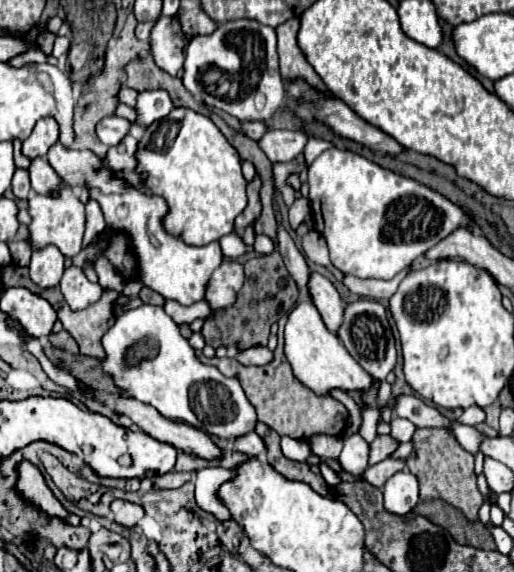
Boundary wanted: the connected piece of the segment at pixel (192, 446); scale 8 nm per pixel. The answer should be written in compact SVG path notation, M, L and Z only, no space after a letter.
M117 399L117 409L121 411L121 415L129 417L141 431L145 431L157 441L173 445L177 451L183 451L187 455L195 455L207 461L223 457L223 451L211 441L209 435L205 435L205 431L185 423L165 419L151 405L145 405L135 399Z

